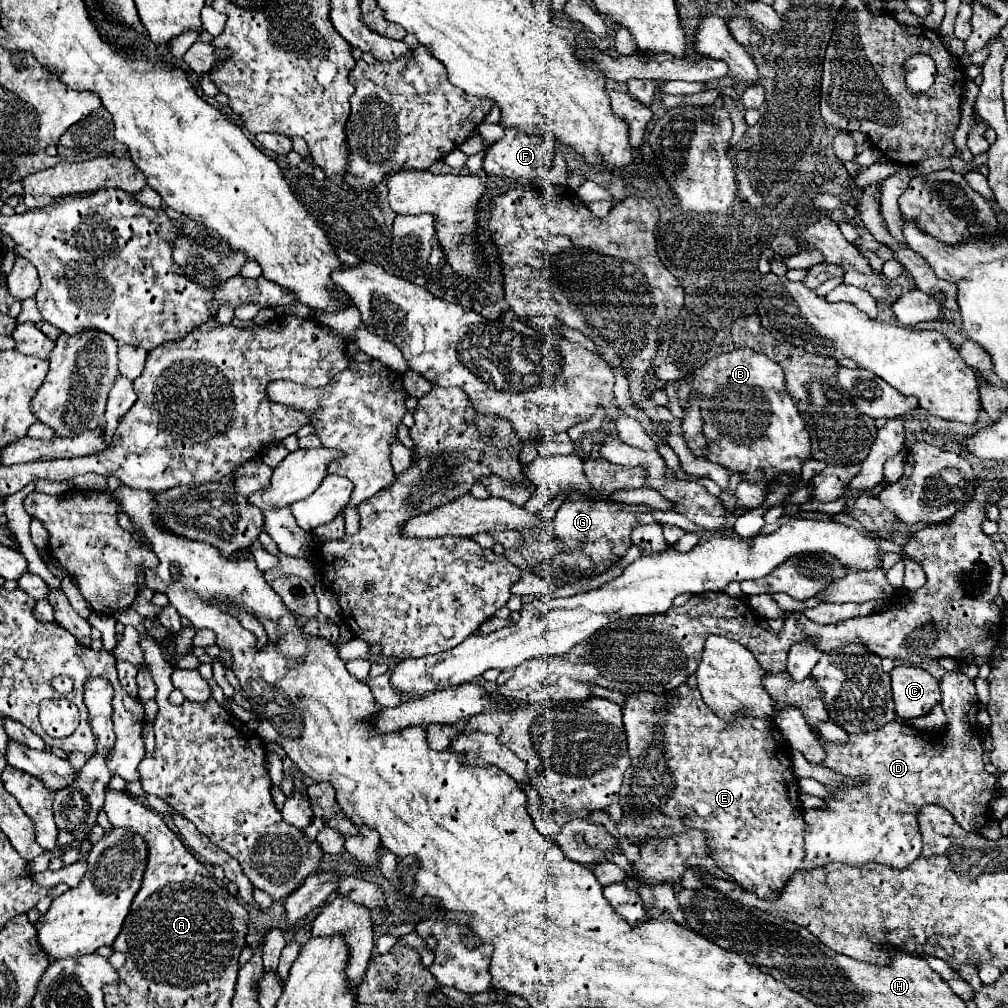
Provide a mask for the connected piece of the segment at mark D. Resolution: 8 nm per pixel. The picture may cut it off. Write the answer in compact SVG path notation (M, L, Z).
M972 703L960 705L960 713L950 715L948 725L944 727L944 733L926 733L916 729L908 723L890 721L878 731L860 733L860 735L848 735L846 743L828 743L822 739L822 735L812 729L820 745L826 749L824 765L832 769L834 773L840 773L848 779L862 779L860 785L828 785L830 795L824 799L822 809L804 809L804 821L806 821L806 857L802 869L814 869L824 867L830 861L842 861L852 865L862 863L884 863L892 867L908 867L916 857L918 851L922 851L922 835L916 821L918 811L924 805L940 805L948 809L956 823L970 833L982 833L988 825L990 815L990 803L1000 797L1000 785L998 777L990 775L984 769L984 747L980 741L980 729L976 725L976 711Z

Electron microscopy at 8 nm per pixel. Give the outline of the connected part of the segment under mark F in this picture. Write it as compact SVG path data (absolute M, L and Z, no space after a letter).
M506 129L504 137L492 143L484 155L484 171L488 175L510 177L510 179L540 179L546 169L552 167L554 159L554 139L542 137L538 133L518 133L518 129Z

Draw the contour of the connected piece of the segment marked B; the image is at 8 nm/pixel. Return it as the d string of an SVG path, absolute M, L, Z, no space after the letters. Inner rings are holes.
M734 349L730 353L710 359L710 371L712 373L706 373L706 365L696 369L694 381L682 383L678 393L682 407L686 405L690 393L702 395L700 409L704 417L704 435L708 437L706 459L720 463L734 473L742 473L746 481L756 481L764 487L782 473L800 475L802 461L810 459L810 435L794 397L790 397L790 393L786 391L786 375L782 373L782 367L766 355L754 353L750 349Z

